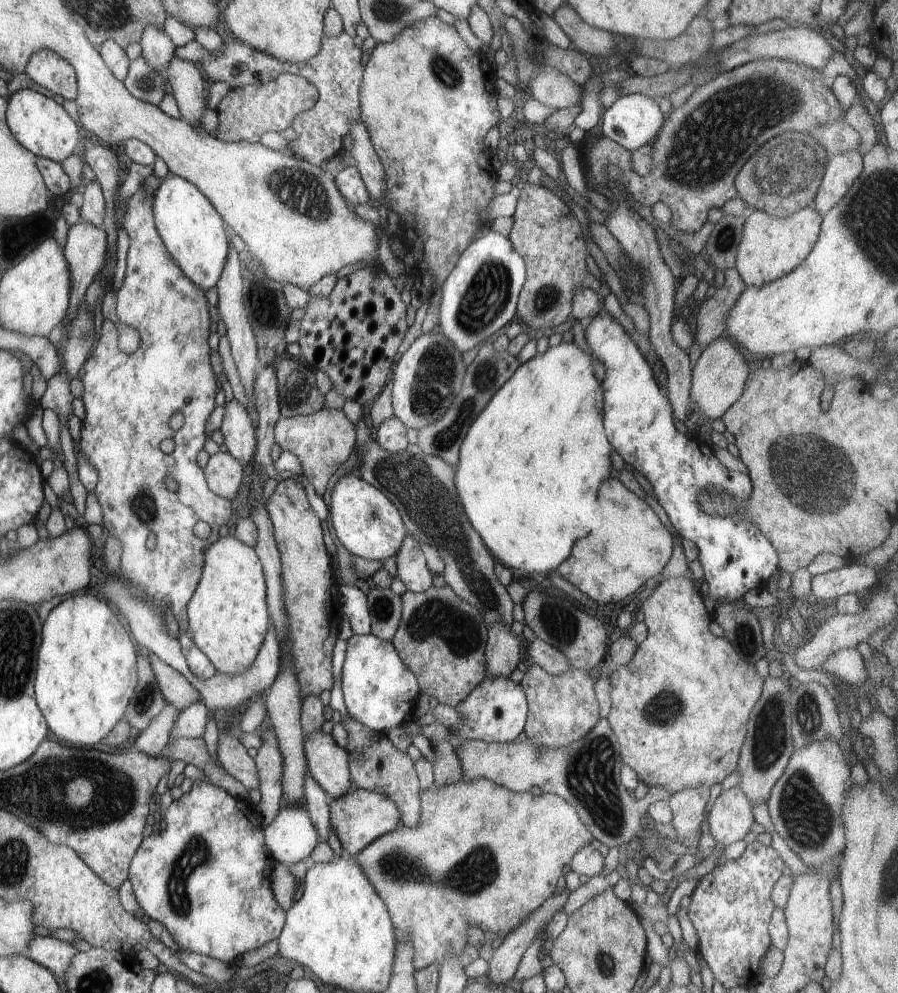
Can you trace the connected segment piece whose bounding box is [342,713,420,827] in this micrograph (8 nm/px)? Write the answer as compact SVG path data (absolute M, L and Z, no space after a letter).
M347 713L342 727L347 733L346 757L350 780L354 788L386 795L395 803L401 822L408 827L417 824L420 815L420 786L415 774L414 762L406 752L397 750L386 735L363 726Z

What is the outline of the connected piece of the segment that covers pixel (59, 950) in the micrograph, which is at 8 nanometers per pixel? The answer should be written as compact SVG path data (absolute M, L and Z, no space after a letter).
M37 937L30 941L28 948L21 956L43 965L55 976L64 976L73 955L78 951L70 942L61 941L54 937Z

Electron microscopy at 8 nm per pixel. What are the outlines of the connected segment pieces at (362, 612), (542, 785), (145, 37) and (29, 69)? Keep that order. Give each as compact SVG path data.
M354 584L338 587L341 596L341 614L347 616L350 628L355 635L366 635L370 632L370 616L366 605L366 595Z
M604 717L600 718L584 737L561 749L550 749L543 745L535 745L526 738L522 742L511 741L508 743L486 743L477 739L459 741L454 744L454 751L461 765L464 781L483 777L505 787L508 791L516 793L524 793L531 786L538 786L543 793L557 795L568 802L575 809L581 824L589 831L592 838L599 840L600 844L611 848L612 846L621 846L626 842L634 847L635 842L641 836L643 830L642 816L649 804L655 801L668 800L672 794L662 786L652 786L648 787L645 801L639 801L633 797L620 781L620 768L623 764L619 747L617 737L611 730L608 720Z
M147 25L140 36L141 56L154 71L165 73L168 62L174 56L175 46L163 30Z
M41 49L33 53L24 70L33 82L59 94L65 100L74 100L77 94L77 79L74 68L52 50Z

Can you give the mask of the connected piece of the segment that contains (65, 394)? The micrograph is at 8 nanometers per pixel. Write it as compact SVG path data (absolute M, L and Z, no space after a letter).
M61 360L58 371L46 380L46 389L38 400L42 409L58 416L58 422L66 421L67 423L67 416L69 416L69 412L72 412L71 400L73 397L69 393L70 380L71 378L66 375Z

